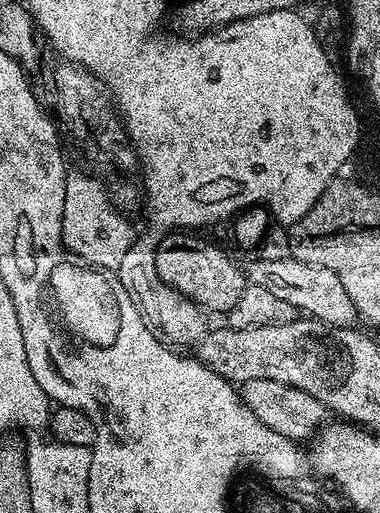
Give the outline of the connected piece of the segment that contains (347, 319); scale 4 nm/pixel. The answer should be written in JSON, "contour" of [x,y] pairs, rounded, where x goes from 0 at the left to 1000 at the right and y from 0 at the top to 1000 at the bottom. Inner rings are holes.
{"contour":[[[682,499],[666,503],[666,511],[650,513],[647,519],[661,556],[687,558],[705,569],[721,569],[721,577],[753,585],[782,606],[834,620],[861,635],[926,639],[939,634],[937,595],[932,585],[921,585],[921,577],[911,577],[905,544],[887,528],[837,515],[805,515],[766,499],[737,507],[705,507]]]}

